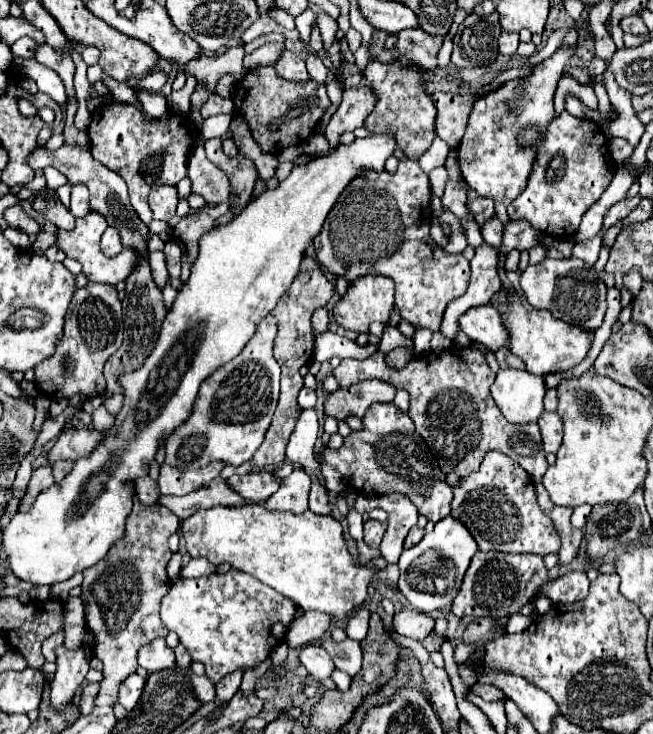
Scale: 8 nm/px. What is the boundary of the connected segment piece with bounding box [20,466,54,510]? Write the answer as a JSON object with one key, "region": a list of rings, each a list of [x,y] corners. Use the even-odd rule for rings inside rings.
{"region":[[[44,466],[44,468],[34,470],[32,480],[30,480],[30,484],[28,484],[26,502],[22,504],[20,510],[28,510],[28,506],[34,502],[34,496],[38,496],[42,490],[46,490],[46,488],[52,486],[52,484],[54,484],[54,478],[52,478],[52,472],[50,472],[50,466]]]}

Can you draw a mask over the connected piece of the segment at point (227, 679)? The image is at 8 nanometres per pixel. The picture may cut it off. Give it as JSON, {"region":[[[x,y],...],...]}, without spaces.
{"region":[[[236,670],[236,672],[226,674],[222,680],[216,682],[216,698],[220,702],[226,702],[226,700],[230,700],[236,694],[236,690],[240,686],[240,680],[242,680],[242,672],[244,670]]]}

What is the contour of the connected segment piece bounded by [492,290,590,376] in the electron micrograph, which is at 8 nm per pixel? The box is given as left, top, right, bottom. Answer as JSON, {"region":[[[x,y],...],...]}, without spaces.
{"region":[[[502,290],[502,294],[498,294],[492,304],[502,314],[502,324],[506,326],[510,338],[510,352],[524,360],[530,374],[546,376],[550,372],[566,372],[586,358],[586,352],[590,350],[590,332],[578,326],[570,326],[562,320],[554,320],[550,310],[538,310],[530,306],[516,292]]]}

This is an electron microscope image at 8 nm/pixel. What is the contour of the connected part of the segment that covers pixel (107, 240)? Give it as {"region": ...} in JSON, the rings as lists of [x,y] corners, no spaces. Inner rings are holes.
{"region":[[[112,226],[102,234],[102,252],[106,256],[116,256],[122,250],[122,242],[118,236],[118,230],[114,230]]]}

